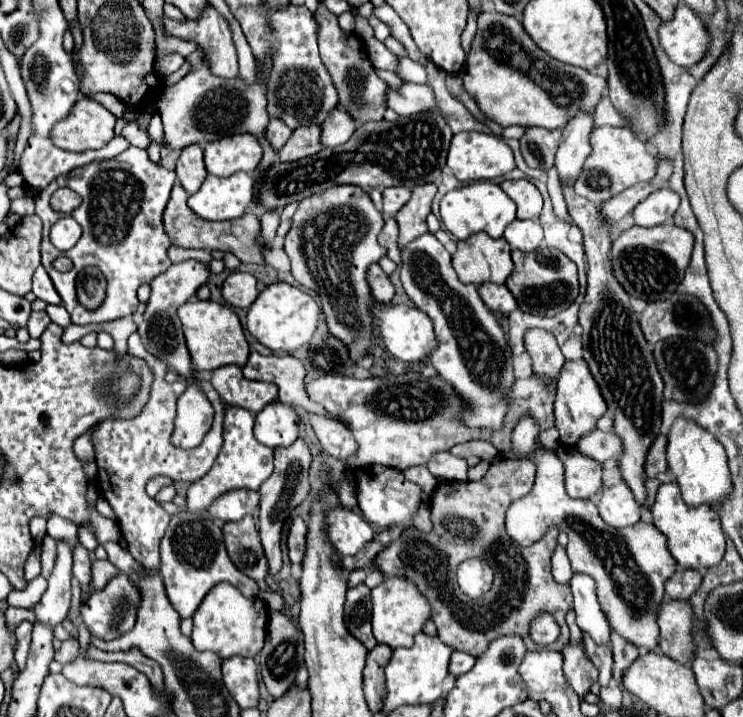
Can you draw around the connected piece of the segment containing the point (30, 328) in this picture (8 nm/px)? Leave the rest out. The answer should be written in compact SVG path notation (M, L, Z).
M31 311L29 321L27 321L27 331L31 333L31 337L41 337L41 333L47 329L49 323L51 319L45 311Z

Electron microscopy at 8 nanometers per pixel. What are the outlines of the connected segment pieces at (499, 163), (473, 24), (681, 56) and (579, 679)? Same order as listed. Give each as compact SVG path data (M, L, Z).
M463 131L463 133L453 135L449 155L447 155L447 167L453 171L453 175L461 183L471 183L471 181L495 179L495 177L509 173L515 167L515 159L513 159L513 151L509 149L509 145L503 143L501 139L493 135L485 135L485 133Z
M470 9L467 18L467 25L461 36L461 45L466 55L468 55L470 51L471 41L473 40L476 31L477 31L477 15L472 9Z
M679 5L675 17L659 25L657 35L665 55L683 67L697 63L705 55L709 43L703 21L687 5Z
M567 643L563 647L563 657L565 657L565 675L567 681L571 683L573 691L583 697L585 693L591 691L591 685L597 681L597 669L595 665L589 661L589 657L583 651L583 645L575 645L575 643Z

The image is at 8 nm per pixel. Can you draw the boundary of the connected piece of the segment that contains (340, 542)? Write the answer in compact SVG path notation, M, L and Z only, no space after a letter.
M333 507L327 511L327 537L335 551L341 555L355 555L365 543L373 539L371 525L357 513L345 507Z

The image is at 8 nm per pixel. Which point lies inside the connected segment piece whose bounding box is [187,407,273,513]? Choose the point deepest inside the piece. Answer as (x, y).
(243, 463)

